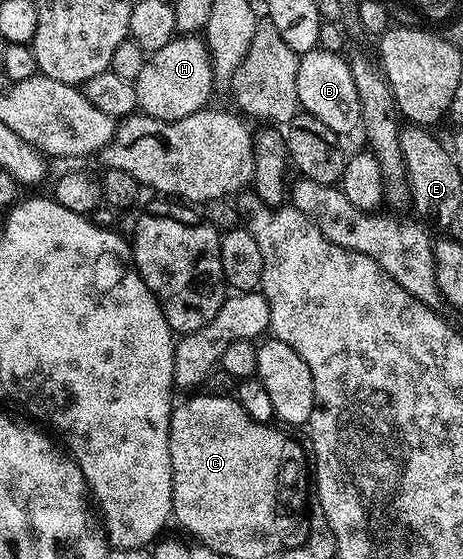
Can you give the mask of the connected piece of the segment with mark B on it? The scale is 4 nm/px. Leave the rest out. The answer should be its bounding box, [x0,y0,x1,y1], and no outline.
[297,49,361,136]

